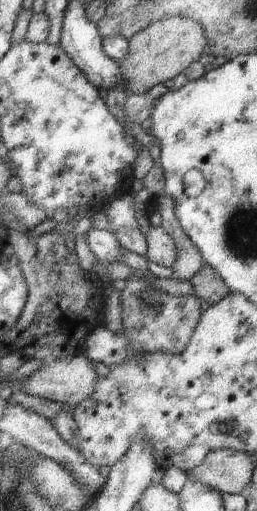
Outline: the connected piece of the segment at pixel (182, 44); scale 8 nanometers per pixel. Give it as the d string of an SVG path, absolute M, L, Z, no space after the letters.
M172 17L156 22L135 34L130 42L130 54L120 60L124 90L129 95L146 94L168 80L181 80L194 62L198 62L208 48L208 34L204 26L192 18Z

